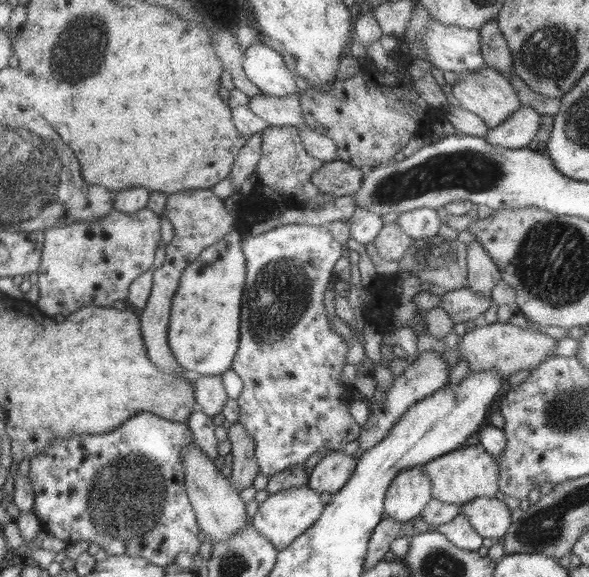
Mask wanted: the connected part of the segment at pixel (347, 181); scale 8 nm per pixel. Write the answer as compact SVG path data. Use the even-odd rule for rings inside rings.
M342 160L323 163L311 175L311 184L321 192L328 193L332 198L352 195L358 191L366 172Z

